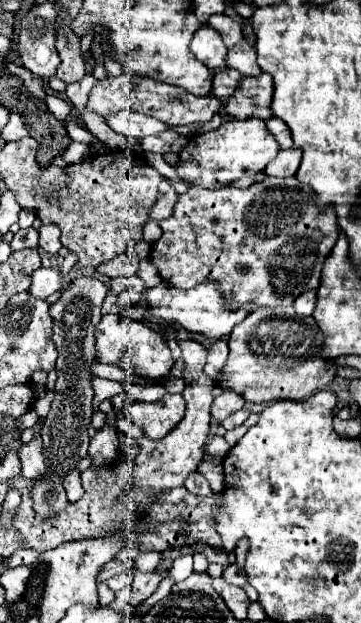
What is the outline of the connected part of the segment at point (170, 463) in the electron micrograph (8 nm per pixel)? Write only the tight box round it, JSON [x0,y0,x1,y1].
[130,341,214,507]

